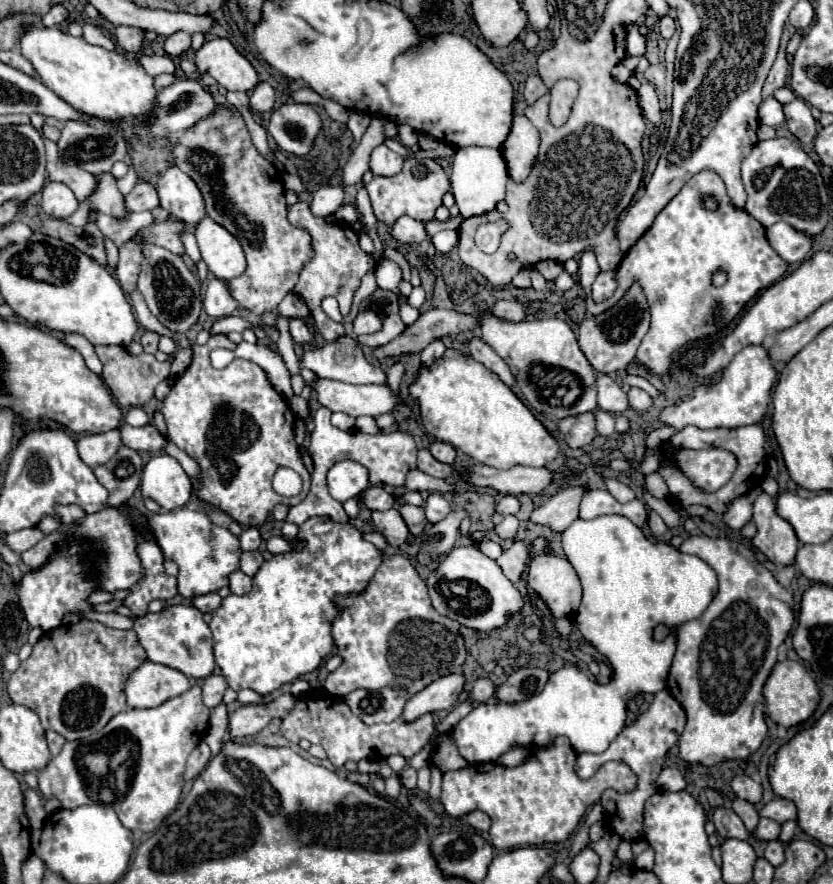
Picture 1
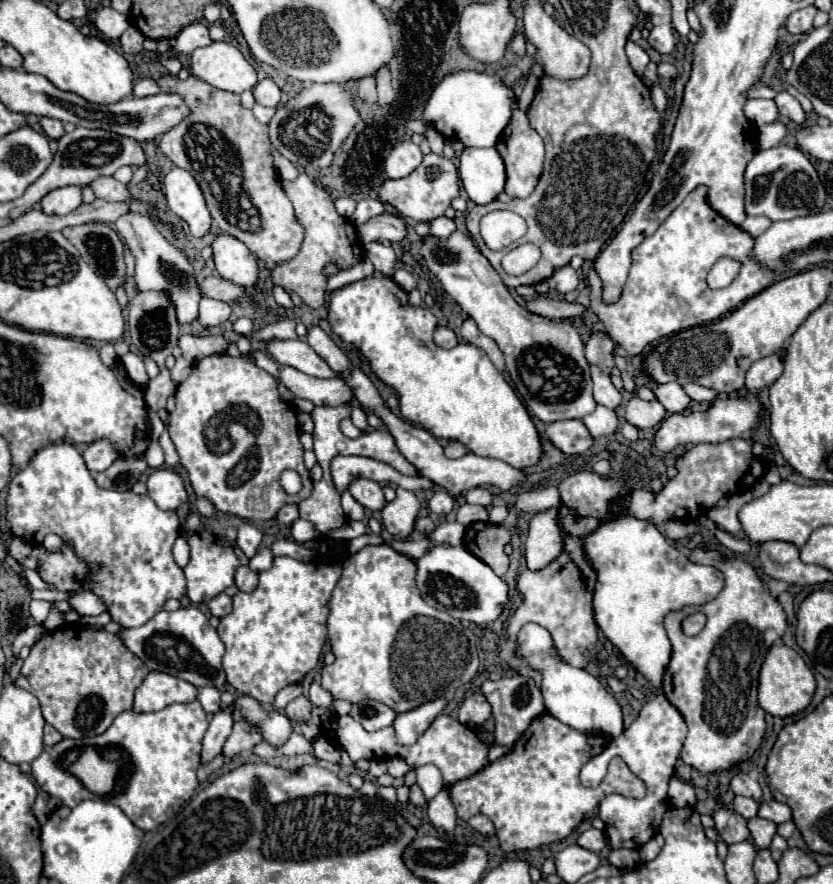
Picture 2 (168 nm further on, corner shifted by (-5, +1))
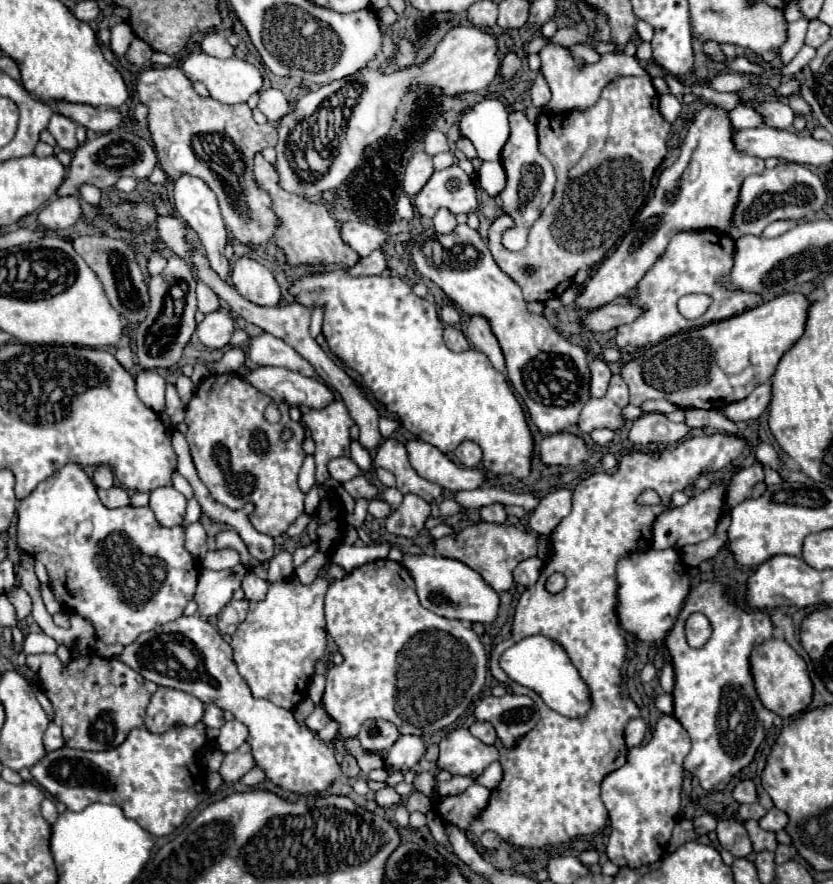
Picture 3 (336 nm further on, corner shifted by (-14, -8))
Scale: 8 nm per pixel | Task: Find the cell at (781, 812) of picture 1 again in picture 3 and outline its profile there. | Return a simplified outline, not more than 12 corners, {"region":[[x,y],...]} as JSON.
{"region":[[771,808],[759,820],[759,826],[769,832],[779,832],[789,818],[783,810]]}

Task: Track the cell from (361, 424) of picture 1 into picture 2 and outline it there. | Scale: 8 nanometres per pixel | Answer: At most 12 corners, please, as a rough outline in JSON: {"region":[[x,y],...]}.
{"region":[[352,407],[352,423],[360,429],[368,429],[366,411],[362,407]]}

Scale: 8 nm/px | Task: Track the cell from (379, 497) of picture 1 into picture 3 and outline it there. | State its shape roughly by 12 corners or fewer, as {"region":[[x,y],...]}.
{"region":[[363,474],[341,484],[353,498],[377,498]]}

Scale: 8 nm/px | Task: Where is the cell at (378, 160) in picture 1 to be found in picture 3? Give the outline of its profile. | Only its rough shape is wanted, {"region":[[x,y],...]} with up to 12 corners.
{"region":[[417,152],[407,168],[403,190],[415,196],[433,174],[431,156]]}

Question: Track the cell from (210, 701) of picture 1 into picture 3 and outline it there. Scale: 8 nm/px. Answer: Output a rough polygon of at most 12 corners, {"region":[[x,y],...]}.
{"region":[[207,706],[203,724],[207,728],[221,728],[225,724],[223,710]]}

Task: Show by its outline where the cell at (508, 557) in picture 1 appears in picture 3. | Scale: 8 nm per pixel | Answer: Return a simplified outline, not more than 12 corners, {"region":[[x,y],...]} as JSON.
{"region":[[479,522],[435,540],[441,556],[479,572],[495,592],[513,586],[539,538]]}

